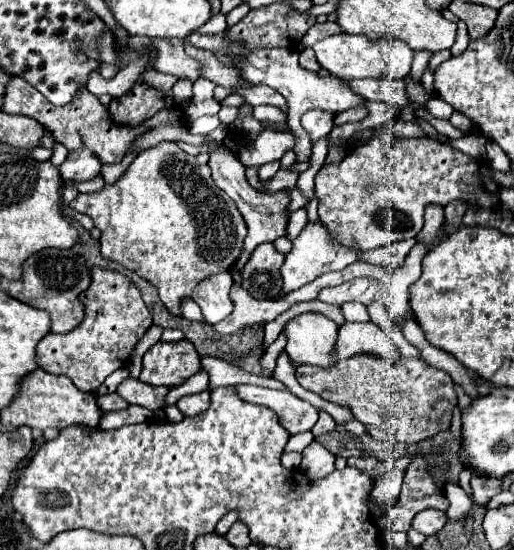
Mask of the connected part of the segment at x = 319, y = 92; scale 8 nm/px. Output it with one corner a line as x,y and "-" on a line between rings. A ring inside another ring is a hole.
225,33
219,35
219,37
207,37
207,35
189,35
189,43
193,47
199,47
199,49
207,49
207,51
223,51
223,53
233,53
233,55
243,55
245,57
245,63
239,65
237,69
241,71
241,75
249,81
249,83
263,83
263,85
269,85
273,87
275,91
279,91
285,101
287,101
287,107
289,107
289,115
287,115
287,125
291,129
292,133
297,135
297,143
295,149
293,149
296,155
296,162
309,162
311,157
311,140
309,135
301,129
301,115
309,109
321,109
321,111
327,111
331,115
337,115
341,111
347,111
347,109
353,109
353,107
359,107
359,105
365,105
365,99
361,95
357,95
347,81
343,79
337,79
333,75
327,75
327,77
321,77
313,71
307,71
303,69
299,63
297,63
297,51
295,49
257,49
257,51
247,51
243,49
241,45
231,45
225,41

